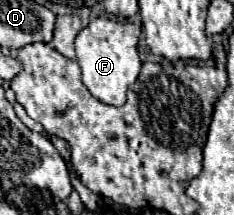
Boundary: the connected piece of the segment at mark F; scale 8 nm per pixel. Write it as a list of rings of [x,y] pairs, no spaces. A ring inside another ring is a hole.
[[[106,17],[90,21],[90,25],[78,33],[76,61],[82,69],[82,83],[98,101],[114,107],[126,103],[126,91],[138,79],[142,67],[136,51],[138,37],[140,37],[140,25]]]

